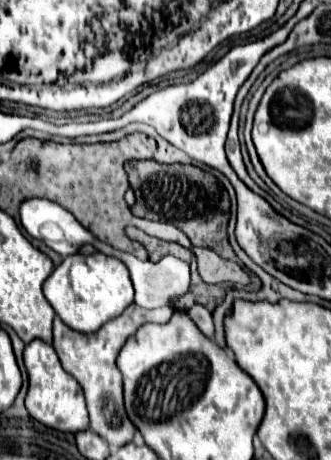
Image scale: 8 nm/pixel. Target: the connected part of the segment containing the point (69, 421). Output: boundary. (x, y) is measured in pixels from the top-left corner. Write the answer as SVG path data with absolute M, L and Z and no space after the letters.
M35 339L25 347L23 359L25 359L27 375L29 375L29 391L27 391L27 399L25 399L29 415L33 419L37 419L39 423L43 423L51 429L57 429L57 431L69 431L69 433L85 431L89 425L89 417L87 417L87 409L85 409L83 391L81 391L77 379L73 379L67 371L63 371L55 349L49 343Z

